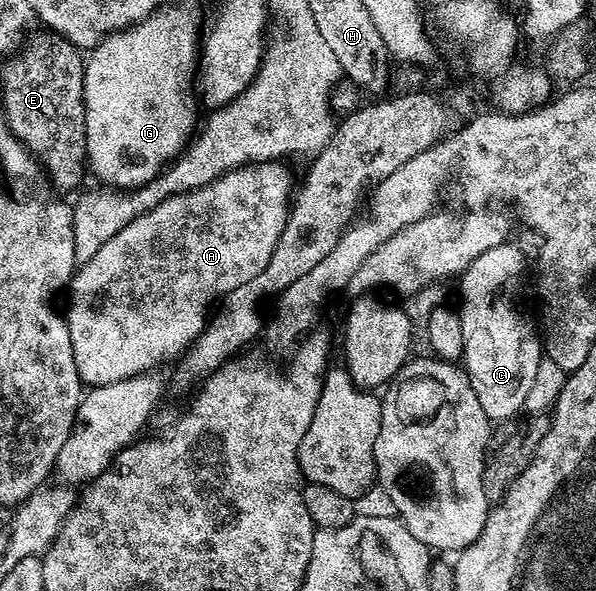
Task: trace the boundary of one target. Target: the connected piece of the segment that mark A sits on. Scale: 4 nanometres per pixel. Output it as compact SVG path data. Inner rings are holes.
M277 164L238 166L236 169L228 170L219 175L217 179L211 180L210 183L197 190L172 195L159 203L157 207L153 207L145 214L141 214L131 220L122 231L112 236L111 240L107 241L107 244L103 244L102 248L100 248L99 252L96 252L91 260L78 265L73 275L73 281L67 287L69 314L64 315L64 320L69 325L71 352L73 353L75 368L86 387L92 388L103 384L115 384L119 380L127 380L140 374L148 374L156 371L160 362L165 362L168 358L173 357L173 359L176 359L178 355L193 345L195 339L205 329L214 303L224 298L227 292L231 292L231 288L239 288L239 284L247 284L247 280L259 276L259 272L263 272L263 268L267 268L267 260L271 260L271 252L275 252L277 242L281 239L281 233L289 219L291 195L295 190L295 182L293 184L292 176L287 171L280 170L279 167L281 166Z

